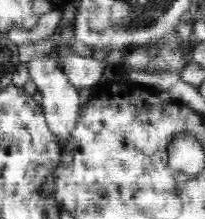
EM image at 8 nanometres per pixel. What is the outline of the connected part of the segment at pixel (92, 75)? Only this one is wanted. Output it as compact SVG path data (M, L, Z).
M73 51L68 52L68 56L61 62L66 78L78 91L91 88L98 83L107 66L103 60L98 61L92 56L80 56Z

